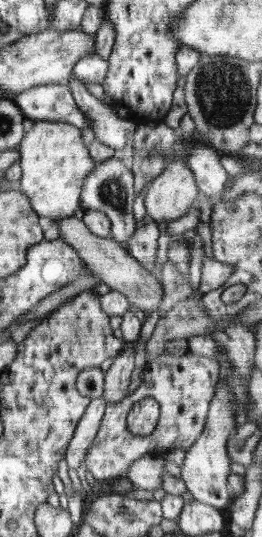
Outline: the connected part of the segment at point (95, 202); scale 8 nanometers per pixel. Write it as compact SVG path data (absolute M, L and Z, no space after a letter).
M112 156L105 161L97 162L95 169L91 170L85 180L80 195L81 207L75 211L74 216L83 218L84 210L95 210L105 213L111 222L111 238L124 245L129 236L135 232L135 213L132 209L135 197L134 173L129 170L121 159Z

